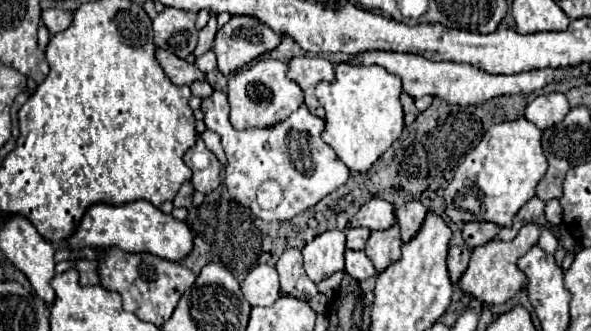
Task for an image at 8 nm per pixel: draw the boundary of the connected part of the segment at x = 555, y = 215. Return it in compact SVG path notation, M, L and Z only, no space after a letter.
M549 200L545 204L545 216L547 216L547 224L551 226L559 226L563 220L561 220L561 206L557 200Z

